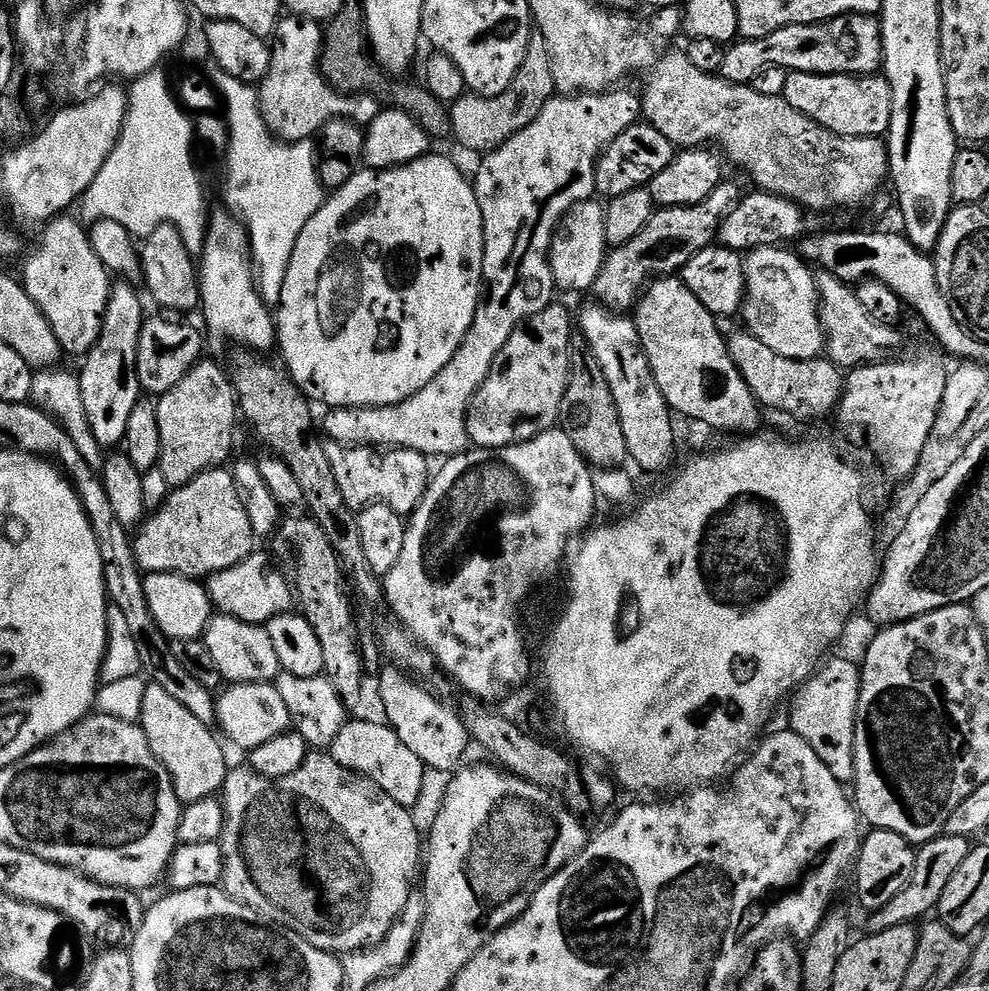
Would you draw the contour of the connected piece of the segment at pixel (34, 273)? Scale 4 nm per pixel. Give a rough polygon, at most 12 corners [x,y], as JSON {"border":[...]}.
{"border":[[43,225],[22,283],[61,349],[102,334],[113,281],[89,229]]}

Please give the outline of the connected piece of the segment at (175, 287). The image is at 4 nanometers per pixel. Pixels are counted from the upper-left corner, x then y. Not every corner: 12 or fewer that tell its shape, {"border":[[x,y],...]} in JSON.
{"border":[[173,224],[139,245],[142,284],[172,314],[200,308],[194,254]]}

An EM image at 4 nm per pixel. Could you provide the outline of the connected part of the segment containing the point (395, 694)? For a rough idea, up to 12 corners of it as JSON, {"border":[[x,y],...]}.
{"border":[[383,667],[388,726],[427,769],[453,771],[470,745],[464,721],[422,686]]}

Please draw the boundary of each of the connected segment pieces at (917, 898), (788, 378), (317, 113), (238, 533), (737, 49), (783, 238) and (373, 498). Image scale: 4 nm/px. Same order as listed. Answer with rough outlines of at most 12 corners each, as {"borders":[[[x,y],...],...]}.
{"borders":[[[941,834],[916,854],[912,881],[869,915],[867,931],[927,917],[970,840]],[[746,328],[728,352],[767,411],[814,420],[837,409],[827,357],[786,358]],[[284,14],[258,85],[278,140],[312,140],[339,116],[367,126],[375,96],[320,72],[322,28]],[[231,471],[169,491],[132,540],[141,573],[207,578],[252,555]],[[876,16],[795,24],[725,51],[719,75],[819,76],[882,68]],[[752,190],[718,240],[741,254],[788,246],[809,231],[805,209]],[[323,443],[346,506],[407,517],[430,460],[409,448]]]}

